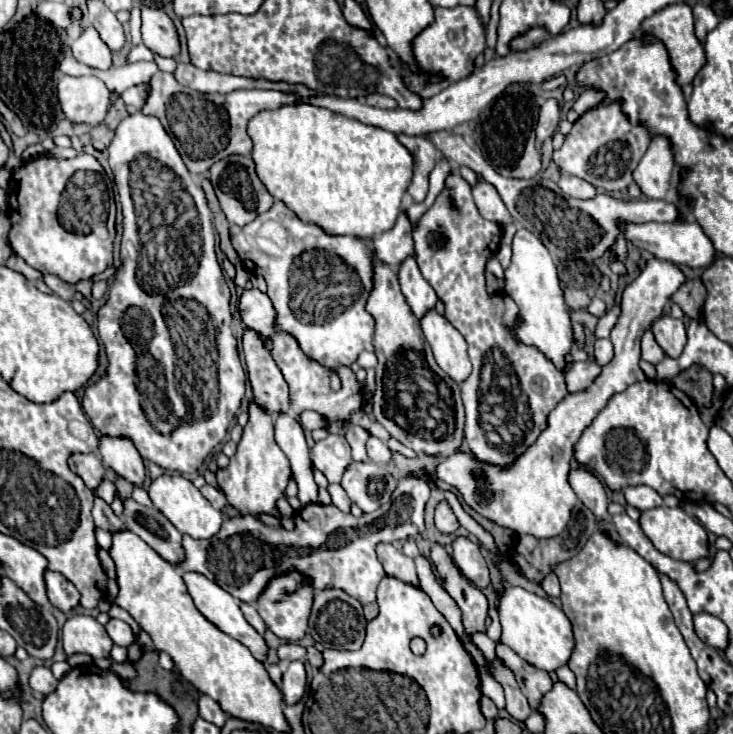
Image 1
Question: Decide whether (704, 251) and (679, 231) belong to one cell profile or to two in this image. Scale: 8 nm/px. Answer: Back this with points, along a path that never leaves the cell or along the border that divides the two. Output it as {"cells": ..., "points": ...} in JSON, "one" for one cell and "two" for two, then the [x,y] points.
{"cells":"one","points":[[691,251]]}

